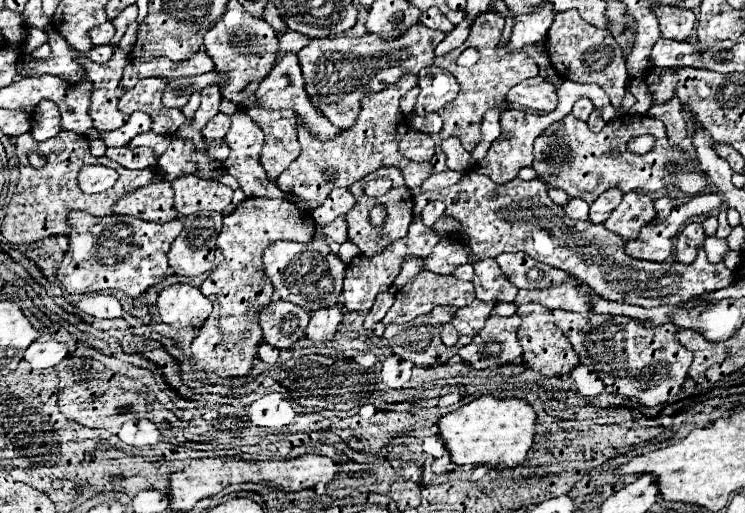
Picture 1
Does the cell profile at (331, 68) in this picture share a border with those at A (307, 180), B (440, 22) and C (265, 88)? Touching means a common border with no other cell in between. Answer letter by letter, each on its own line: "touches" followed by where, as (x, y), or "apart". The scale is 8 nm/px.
A: touches (376, 91)
B: touches (432, 28)
C: touches (310, 98)

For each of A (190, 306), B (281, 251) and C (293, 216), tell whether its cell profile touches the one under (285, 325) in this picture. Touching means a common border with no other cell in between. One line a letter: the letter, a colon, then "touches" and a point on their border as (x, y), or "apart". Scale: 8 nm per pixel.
A: apart
B: touches (293, 303)
C: touches (258, 318)

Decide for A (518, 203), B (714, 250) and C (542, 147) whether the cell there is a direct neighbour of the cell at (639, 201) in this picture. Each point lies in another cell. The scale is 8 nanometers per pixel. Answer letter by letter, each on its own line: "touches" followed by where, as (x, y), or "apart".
A: touches (613, 231)
B: apart
C: touches (636, 190)

